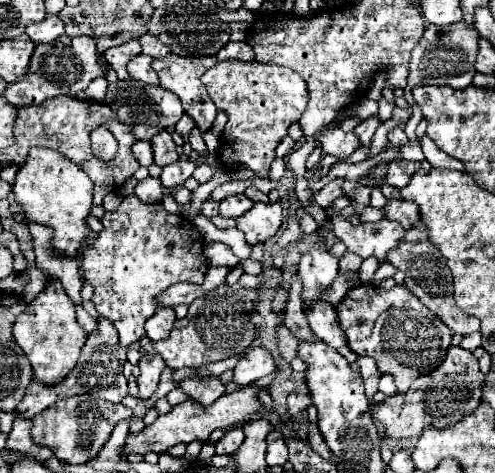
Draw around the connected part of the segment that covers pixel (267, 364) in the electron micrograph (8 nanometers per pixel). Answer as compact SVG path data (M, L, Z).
M252 348L246 352L234 368L234 382L236 384L252 384L258 378L270 376L276 370L276 362L266 348Z

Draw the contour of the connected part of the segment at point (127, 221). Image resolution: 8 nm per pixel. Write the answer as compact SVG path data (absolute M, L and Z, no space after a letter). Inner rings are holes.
M126 196L116 212L106 212L102 218L104 230L90 240L90 246L82 254L84 282L94 288L92 302L98 314L106 314L120 332L120 342L124 346L138 342L146 336L144 322L156 312L156 294L166 290L176 282L202 284L208 272L208 260L204 256L202 238L194 224L182 214L168 214L162 204L144 204L136 196Z

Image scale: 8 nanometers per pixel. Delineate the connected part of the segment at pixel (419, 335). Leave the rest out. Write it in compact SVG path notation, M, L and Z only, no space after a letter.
M398 284L390 290L358 286L348 292L348 298L336 308L336 312L348 346L358 356L372 356L380 374L392 374L398 392L406 392L418 376L432 374L446 358L452 340L452 330L418 302L406 286Z

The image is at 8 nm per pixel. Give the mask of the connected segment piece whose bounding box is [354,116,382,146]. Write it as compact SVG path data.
M370 116L370 118L362 120L360 126L354 128L354 132L362 138L362 146L368 146L368 144L370 144L370 140L372 140L372 136L374 136L374 132L376 132L376 128L378 128L380 124L382 124L380 116Z

